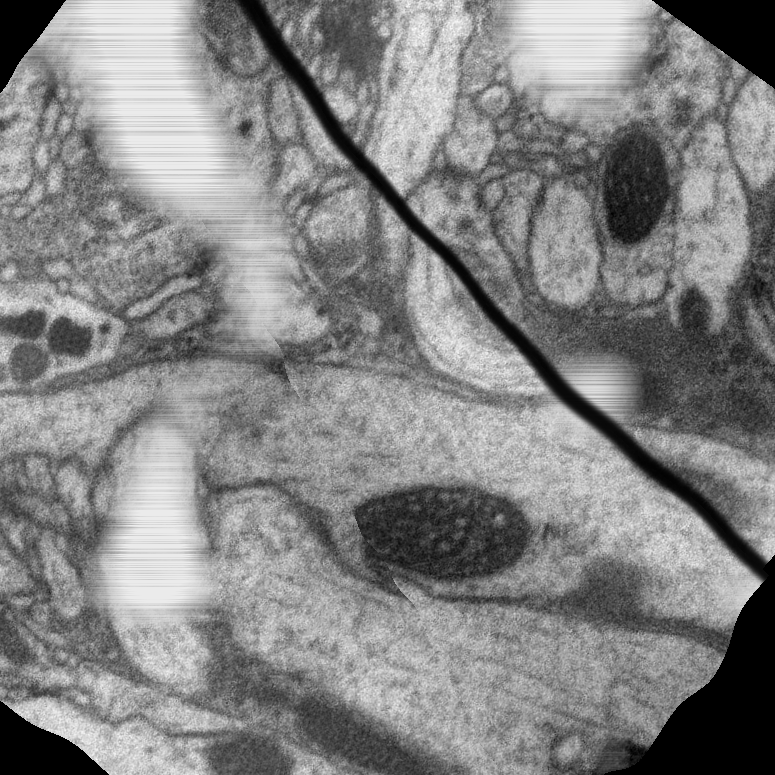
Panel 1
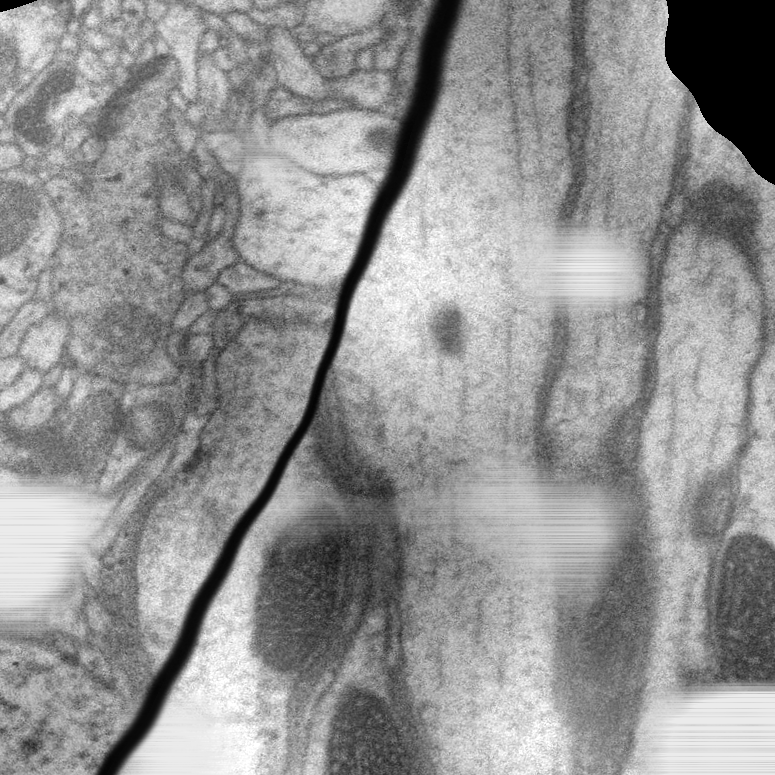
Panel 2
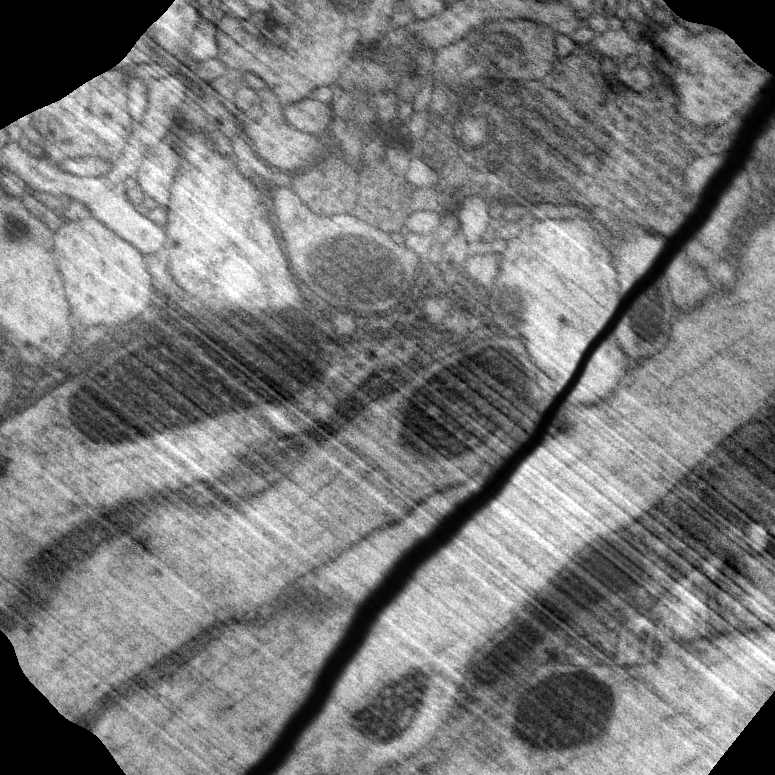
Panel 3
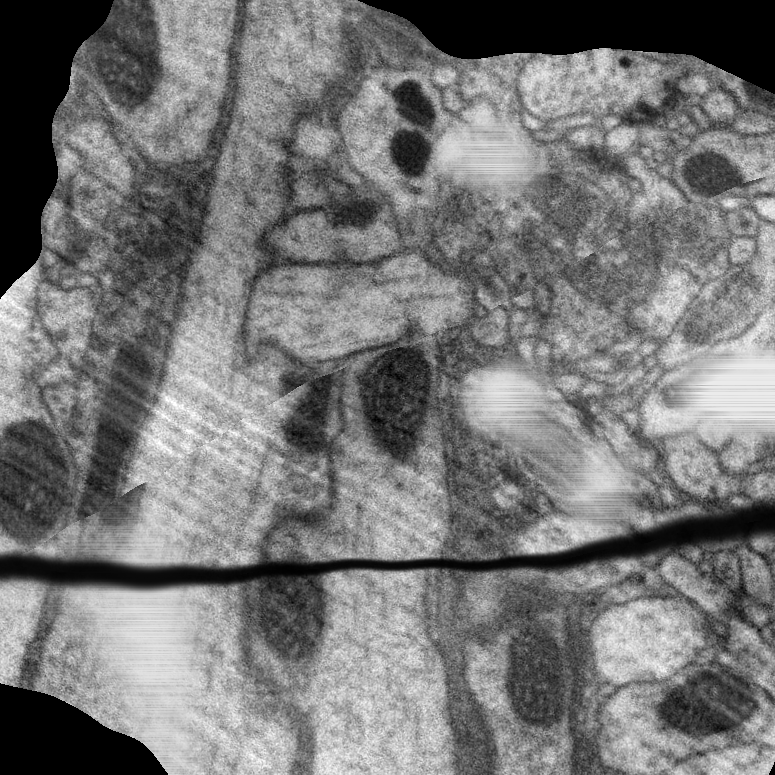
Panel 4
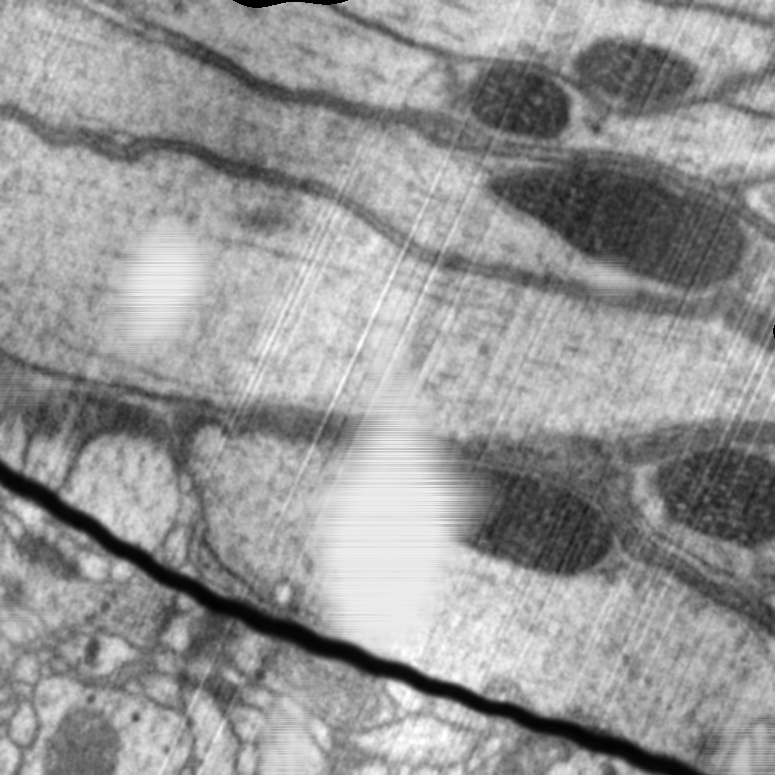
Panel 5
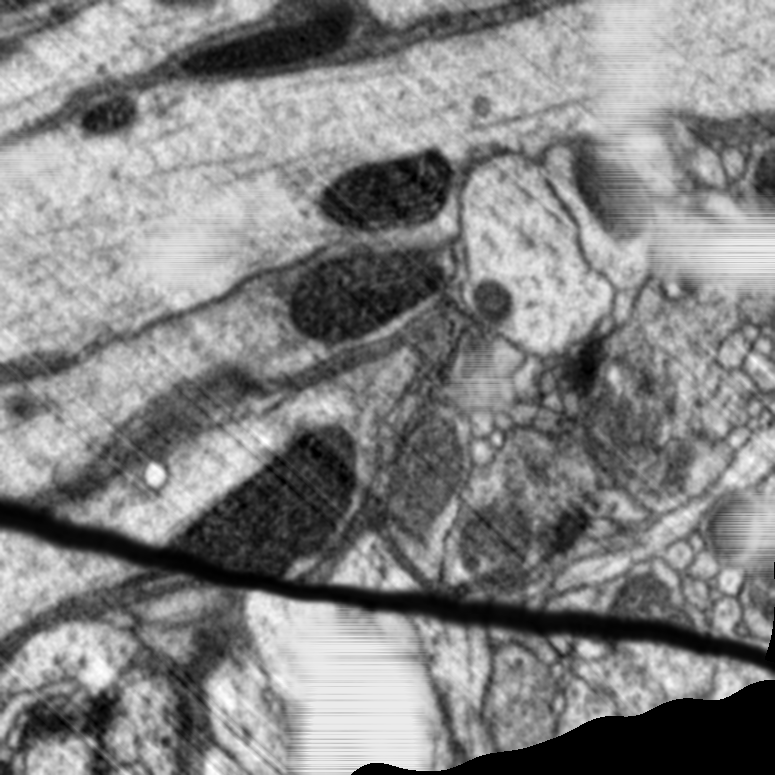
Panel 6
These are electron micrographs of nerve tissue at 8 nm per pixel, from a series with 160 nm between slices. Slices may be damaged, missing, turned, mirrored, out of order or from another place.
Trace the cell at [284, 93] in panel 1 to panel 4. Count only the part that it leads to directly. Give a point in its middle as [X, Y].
[725, 307]

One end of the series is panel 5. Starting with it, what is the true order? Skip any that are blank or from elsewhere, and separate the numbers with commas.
5, 2, 6, 3, 4, 1

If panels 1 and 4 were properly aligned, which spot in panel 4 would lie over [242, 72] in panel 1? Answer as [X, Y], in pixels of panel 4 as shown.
[692, 321]

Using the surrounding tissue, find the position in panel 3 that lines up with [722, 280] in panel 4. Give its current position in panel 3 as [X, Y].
[436, 49]

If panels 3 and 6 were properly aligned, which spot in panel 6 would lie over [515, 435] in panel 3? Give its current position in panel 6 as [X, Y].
[388, 221]

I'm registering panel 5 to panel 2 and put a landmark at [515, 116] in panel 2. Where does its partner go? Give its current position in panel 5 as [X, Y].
[111, 191]

